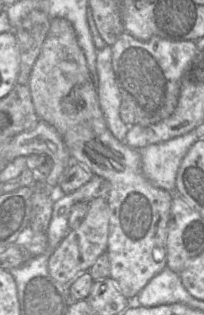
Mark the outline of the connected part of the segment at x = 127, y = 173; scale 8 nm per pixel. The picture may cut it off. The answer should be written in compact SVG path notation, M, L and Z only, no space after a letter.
M60 17L51 19L49 32L30 73L29 88L38 118L59 132L73 162L82 164L93 175L100 176L110 183L107 197L109 236L106 251L110 261L110 278L126 298L137 299L137 295L149 281L167 267L167 227L174 193L151 184L142 172L140 152L117 140L109 130L99 105L85 54L78 44L72 23L67 19Z

